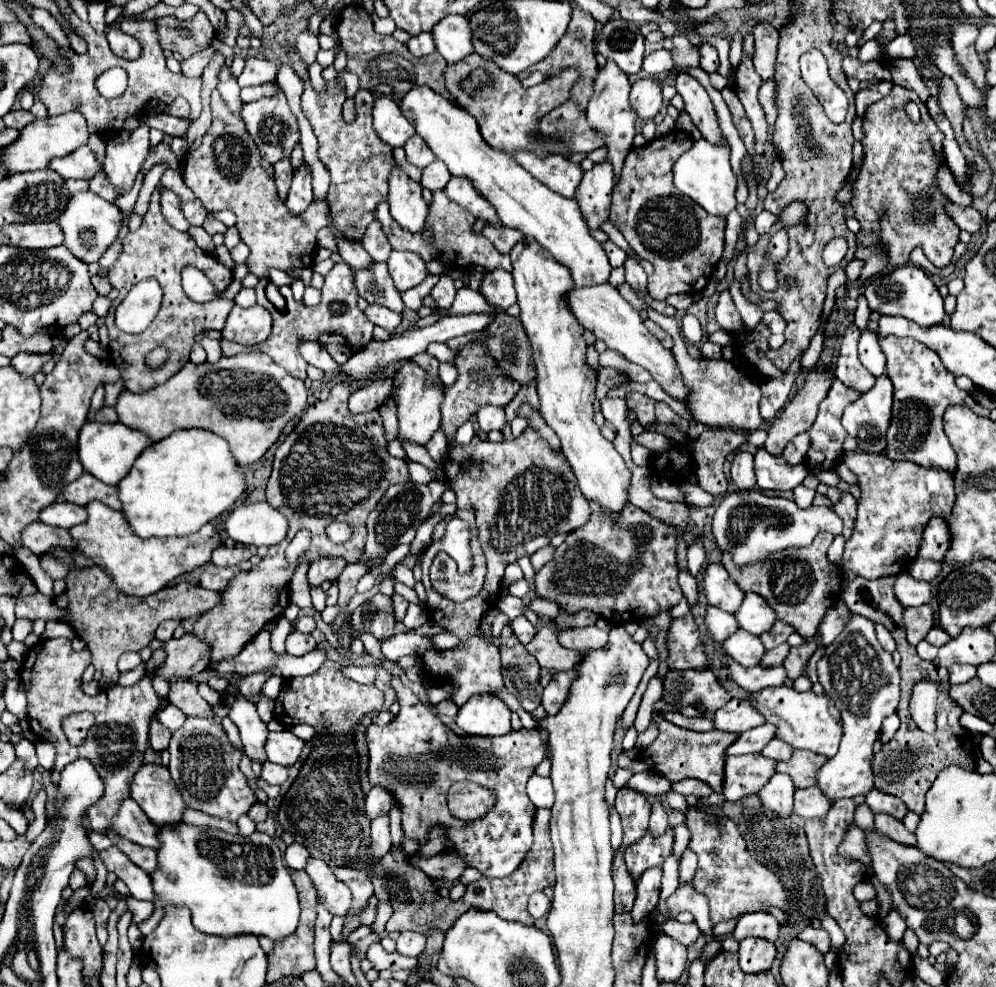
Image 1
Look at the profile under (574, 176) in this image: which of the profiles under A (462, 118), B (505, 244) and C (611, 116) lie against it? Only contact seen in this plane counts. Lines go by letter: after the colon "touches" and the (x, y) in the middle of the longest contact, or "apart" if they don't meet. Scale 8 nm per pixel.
A: touches (539, 180)
B: apart
C: apart

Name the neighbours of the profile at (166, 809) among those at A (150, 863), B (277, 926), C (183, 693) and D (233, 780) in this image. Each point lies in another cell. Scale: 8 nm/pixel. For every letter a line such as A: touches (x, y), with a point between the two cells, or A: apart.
A: apart
B: touches (172, 825)
C: apart
D: touches (177, 787)

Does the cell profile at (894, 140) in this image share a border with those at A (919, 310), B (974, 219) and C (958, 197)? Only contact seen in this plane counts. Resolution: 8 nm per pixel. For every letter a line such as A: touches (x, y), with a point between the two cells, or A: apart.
A: touches (900, 266)
B: touches (950, 216)
C: touches (935, 183)

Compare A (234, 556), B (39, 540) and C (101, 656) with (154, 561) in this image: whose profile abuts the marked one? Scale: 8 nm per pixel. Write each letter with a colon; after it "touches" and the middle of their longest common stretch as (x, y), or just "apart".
A: touches (214, 551)
B: touches (74, 539)
C: touches (127, 593)

